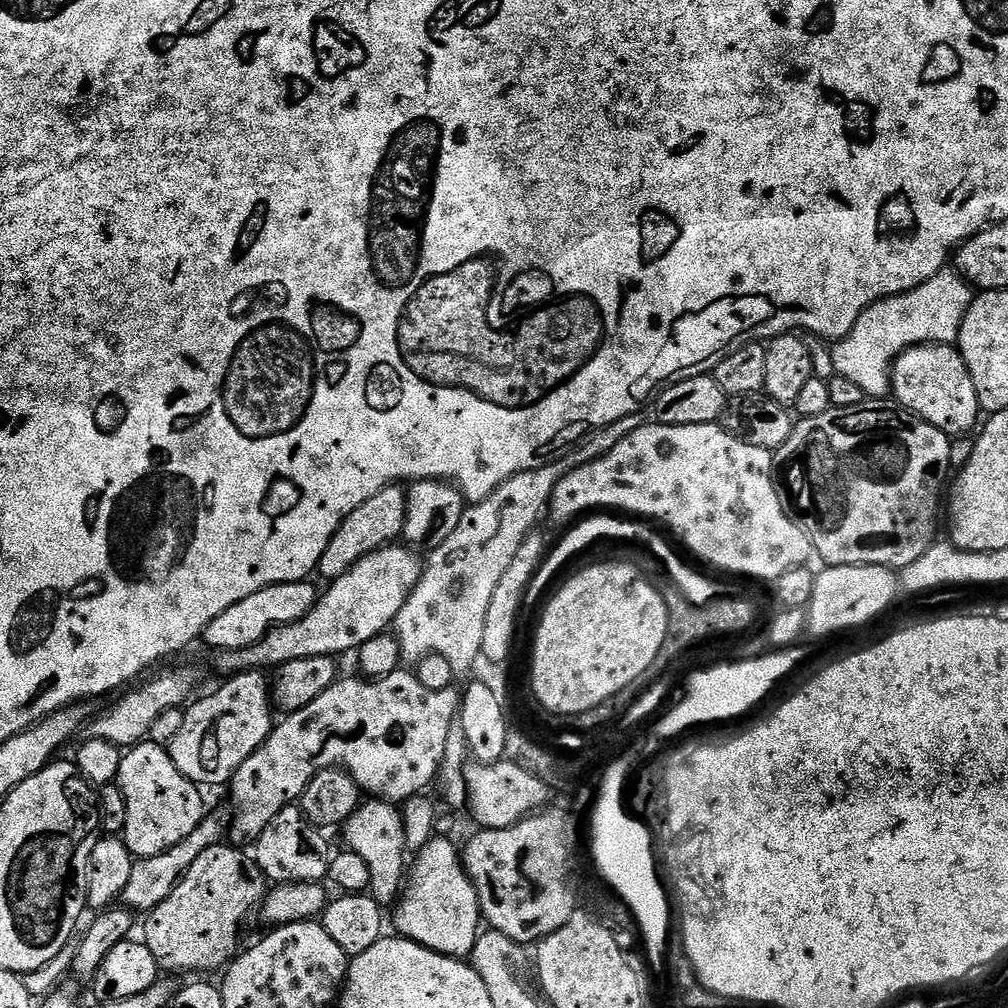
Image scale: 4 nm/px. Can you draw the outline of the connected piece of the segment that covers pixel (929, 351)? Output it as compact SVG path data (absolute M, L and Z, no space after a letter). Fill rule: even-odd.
M917 344L915 348L906 349L892 363L890 392L900 407L905 408L907 412L913 412L919 420L924 420L930 426L942 430L950 438L969 435L973 431L971 428L975 429L982 420L978 390L974 390L974 378L970 378L970 370L962 358L959 347L951 344Z

